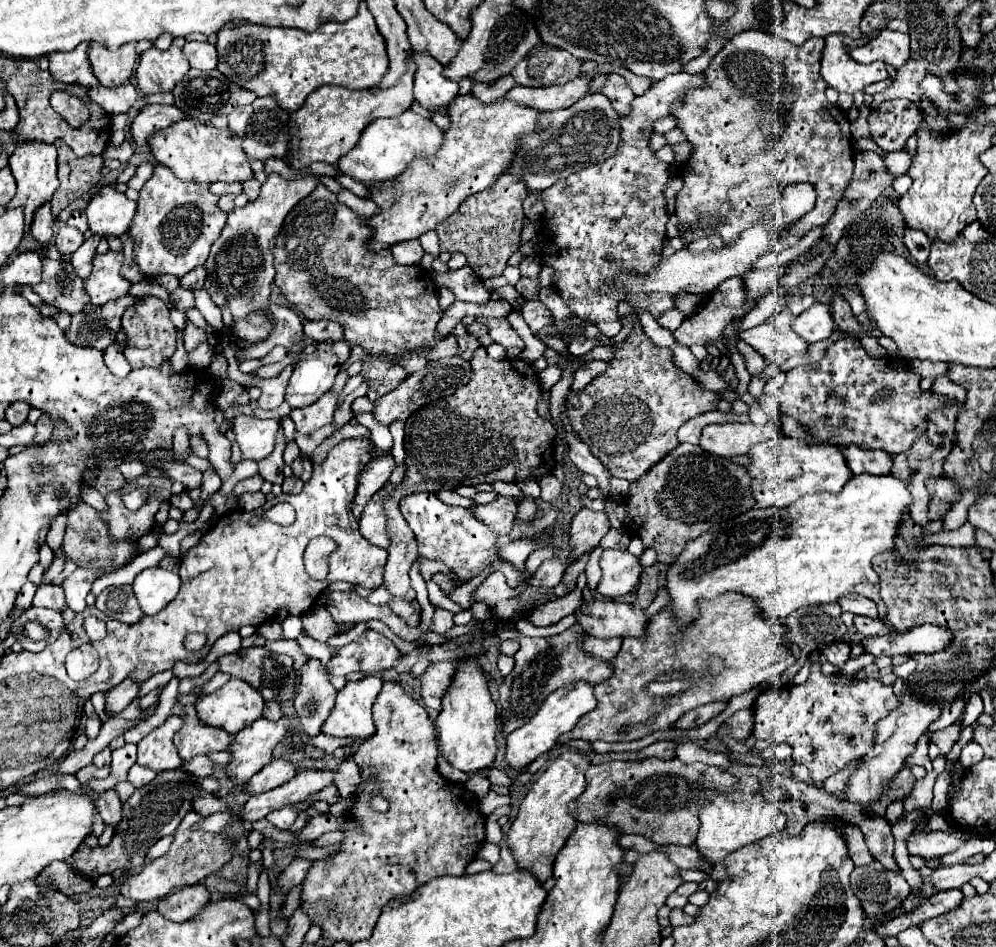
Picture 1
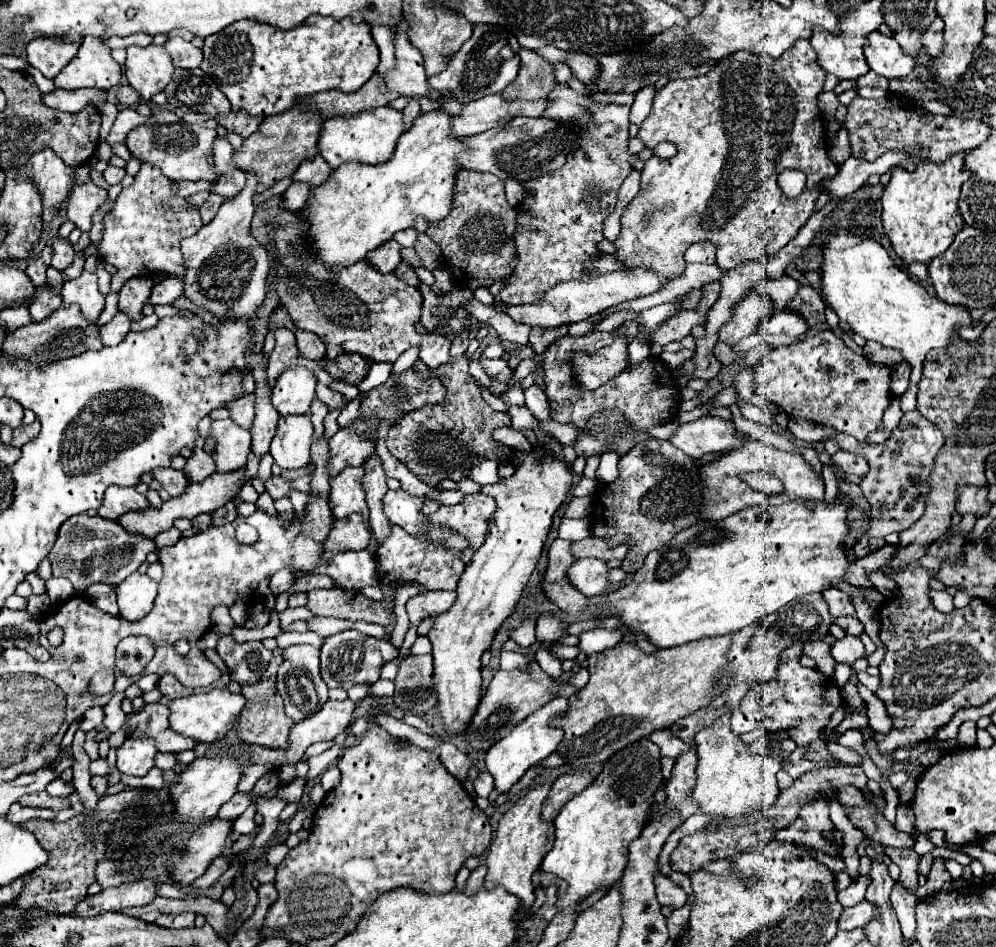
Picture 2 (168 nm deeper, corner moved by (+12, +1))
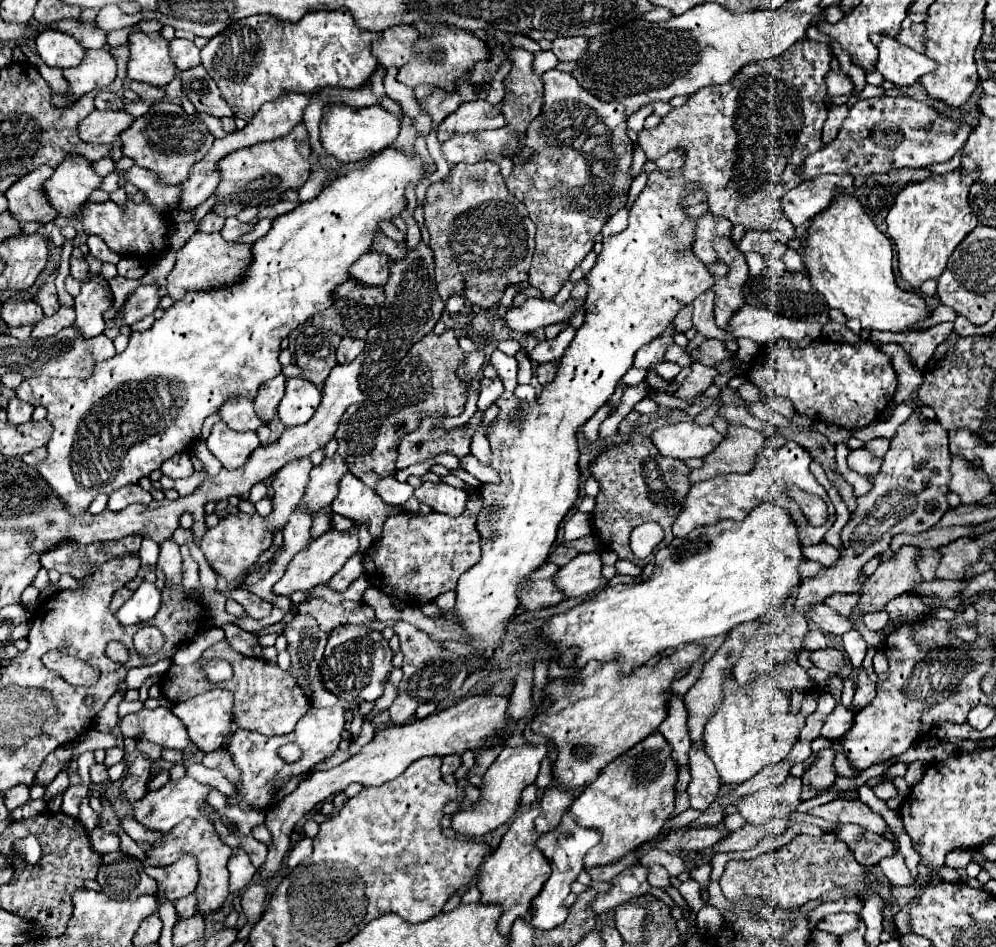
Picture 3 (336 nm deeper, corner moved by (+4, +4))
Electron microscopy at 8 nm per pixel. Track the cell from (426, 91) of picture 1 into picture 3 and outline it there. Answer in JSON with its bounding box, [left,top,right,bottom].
[373,26,419,68]

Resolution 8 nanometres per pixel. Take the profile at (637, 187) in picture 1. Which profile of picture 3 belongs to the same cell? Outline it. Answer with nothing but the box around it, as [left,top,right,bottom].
[505,70,633,298]

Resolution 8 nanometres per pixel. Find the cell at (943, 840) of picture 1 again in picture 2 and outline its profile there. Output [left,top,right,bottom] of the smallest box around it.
[845,807,915,849]

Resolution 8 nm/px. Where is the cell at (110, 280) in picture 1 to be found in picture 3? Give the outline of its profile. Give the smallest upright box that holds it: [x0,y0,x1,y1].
[75,280,113,336]

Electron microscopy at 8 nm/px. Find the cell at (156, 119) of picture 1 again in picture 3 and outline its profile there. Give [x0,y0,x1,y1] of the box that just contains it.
[81,110,135,144]

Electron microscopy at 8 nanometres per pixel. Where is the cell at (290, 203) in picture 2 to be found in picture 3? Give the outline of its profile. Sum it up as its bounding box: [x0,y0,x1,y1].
[239,218,273,242]

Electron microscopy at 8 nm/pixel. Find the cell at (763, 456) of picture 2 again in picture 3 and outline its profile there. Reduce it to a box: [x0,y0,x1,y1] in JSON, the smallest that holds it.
[673,442,835,546]

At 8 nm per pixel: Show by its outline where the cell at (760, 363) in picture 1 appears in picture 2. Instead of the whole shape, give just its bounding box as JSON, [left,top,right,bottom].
[713,343,739,365]

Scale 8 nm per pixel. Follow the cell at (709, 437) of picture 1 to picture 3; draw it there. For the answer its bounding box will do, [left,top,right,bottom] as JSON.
[651,420,725,460]

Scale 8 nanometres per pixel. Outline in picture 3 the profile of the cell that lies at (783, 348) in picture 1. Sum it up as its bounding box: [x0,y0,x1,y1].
[713,240,749,328]

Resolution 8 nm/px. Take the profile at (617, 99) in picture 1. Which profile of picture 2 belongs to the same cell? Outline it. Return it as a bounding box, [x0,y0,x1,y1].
[565,51,599,89]

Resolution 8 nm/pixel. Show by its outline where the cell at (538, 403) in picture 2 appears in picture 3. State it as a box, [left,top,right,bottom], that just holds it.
[537,362,557,386]

